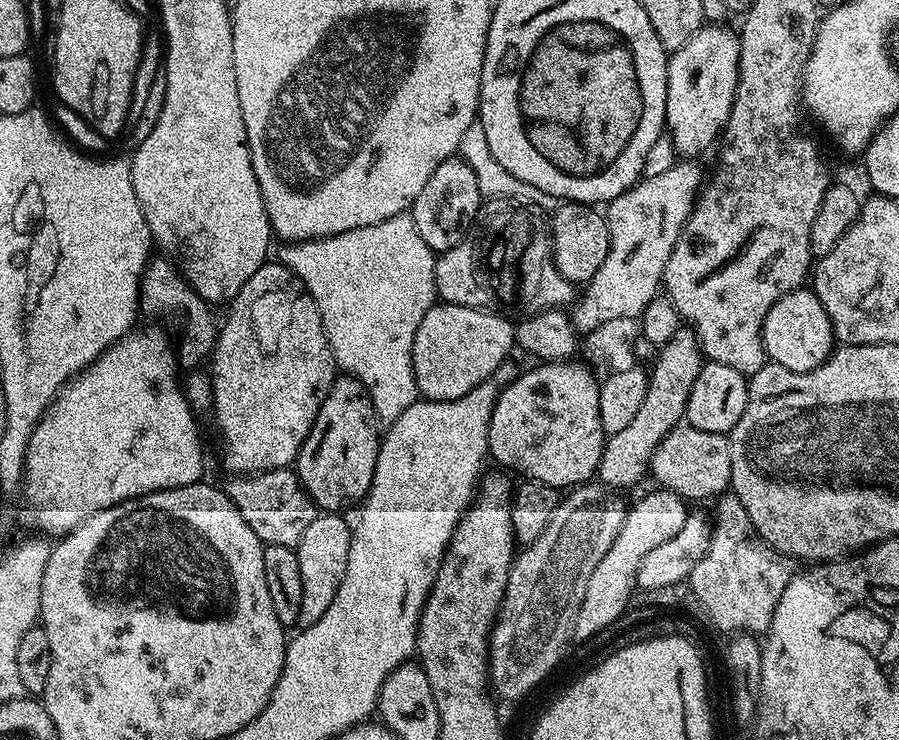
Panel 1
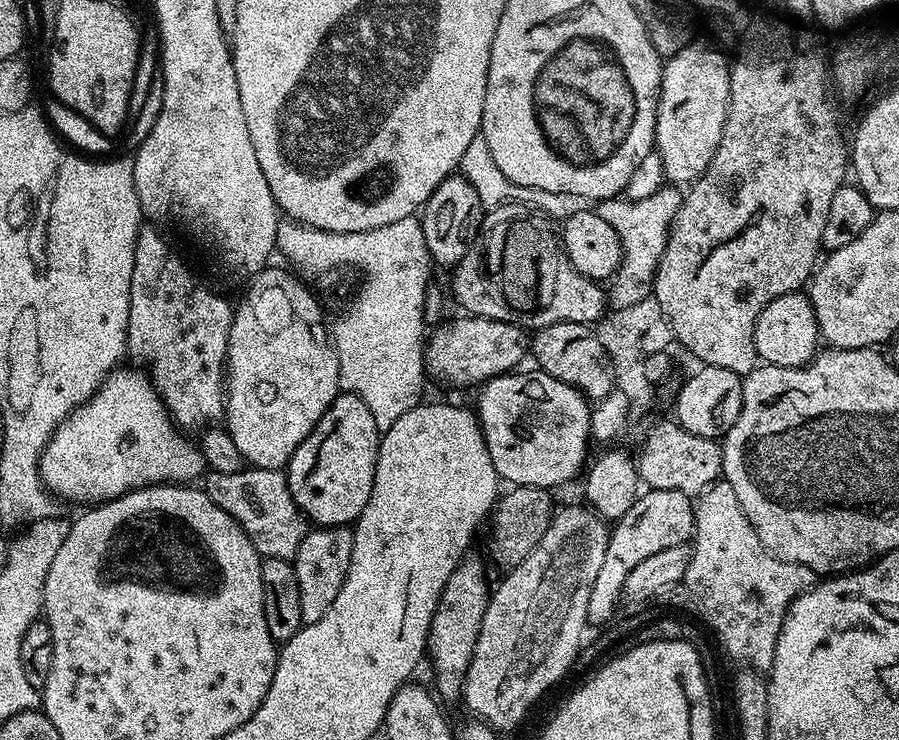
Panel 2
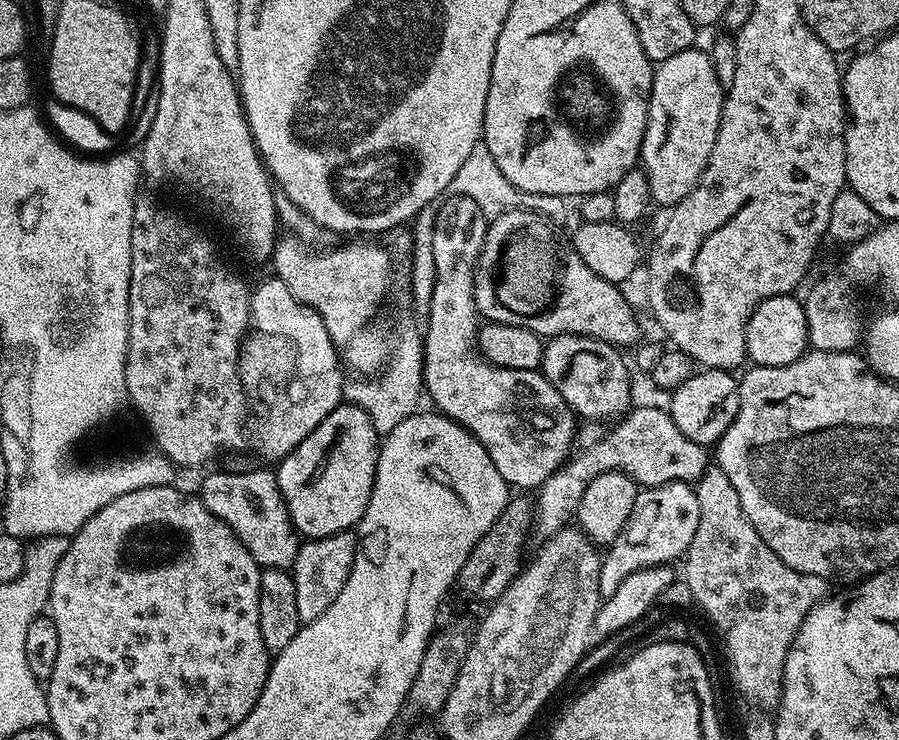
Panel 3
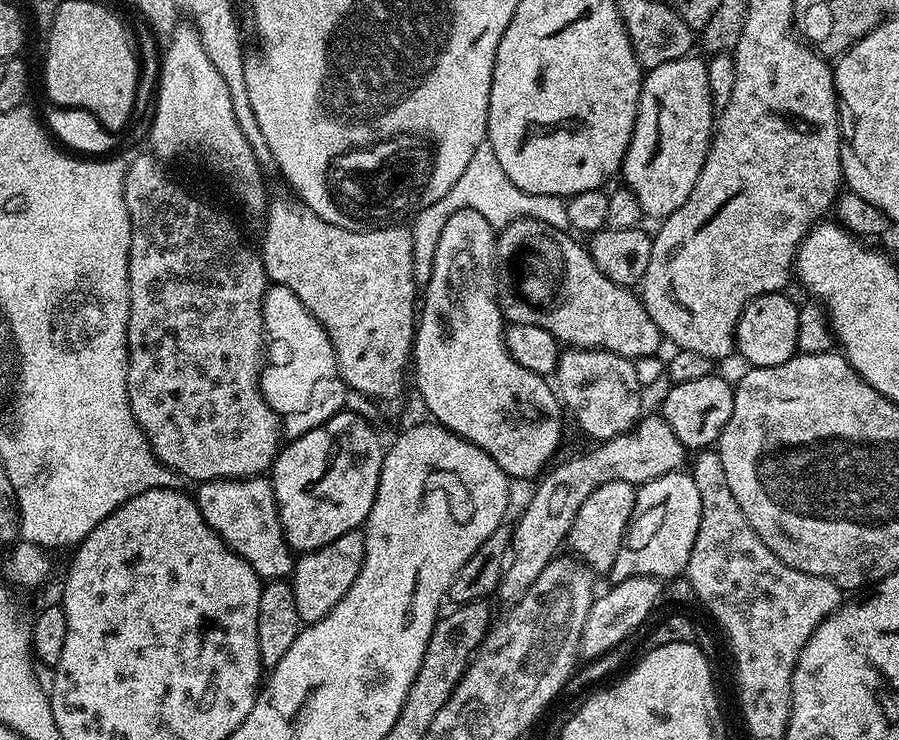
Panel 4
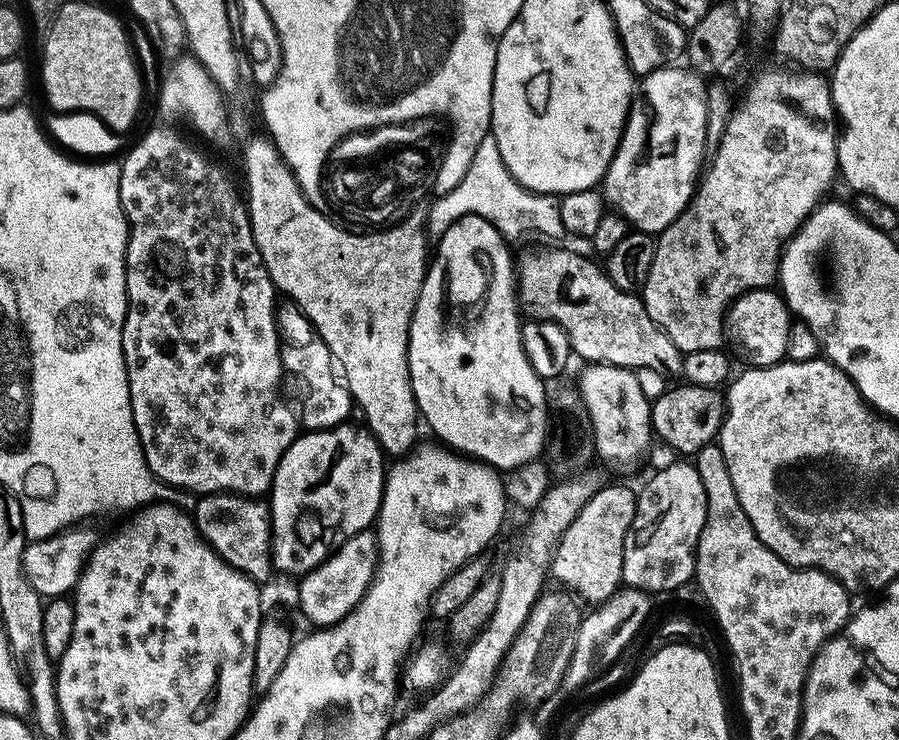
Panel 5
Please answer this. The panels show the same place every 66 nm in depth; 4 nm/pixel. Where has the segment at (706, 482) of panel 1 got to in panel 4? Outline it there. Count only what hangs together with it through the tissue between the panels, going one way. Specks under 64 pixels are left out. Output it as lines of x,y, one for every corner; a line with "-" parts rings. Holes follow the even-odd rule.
660,414
645,415
636,421
631,432
610,440
601,440
592,447
596,448
589,452
581,451
569,460
560,460
557,468
549,467
539,481
541,484
533,490
520,521
514,524
512,547
498,589
498,596
505,600
505,605
511,606
524,597
534,578
538,578
548,563
556,559
567,541
569,530
574,526
574,518
578,518
578,510
582,510
582,502
586,502
586,498
590,498
598,486
611,480
639,486
654,478
662,478
662,474
678,472
685,467
686,449

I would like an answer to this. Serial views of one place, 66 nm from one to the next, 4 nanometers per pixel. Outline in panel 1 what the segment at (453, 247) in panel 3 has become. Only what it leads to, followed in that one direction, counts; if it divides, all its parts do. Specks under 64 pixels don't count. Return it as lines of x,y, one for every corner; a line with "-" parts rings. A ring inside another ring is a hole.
459,155
452,156
434,174
430,174
430,182
422,186
422,194
413,202
410,215
414,226
418,226
418,234
422,234
422,242
430,246
433,252
449,252
471,230
476,215
480,212
482,197
478,190
478,178
474,178
474,170
-
544,362
541,368
521,371
516,379
500,389
500,397
490,418
488,450
509,473
517,472
525,481
537,480
557,490
571,490
589,483
597,475
606,433
600,417
598,376
576,362

